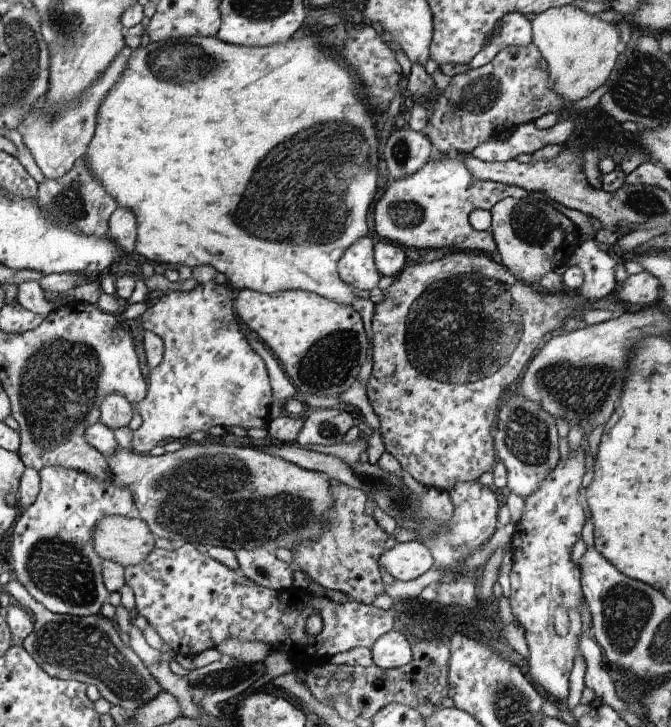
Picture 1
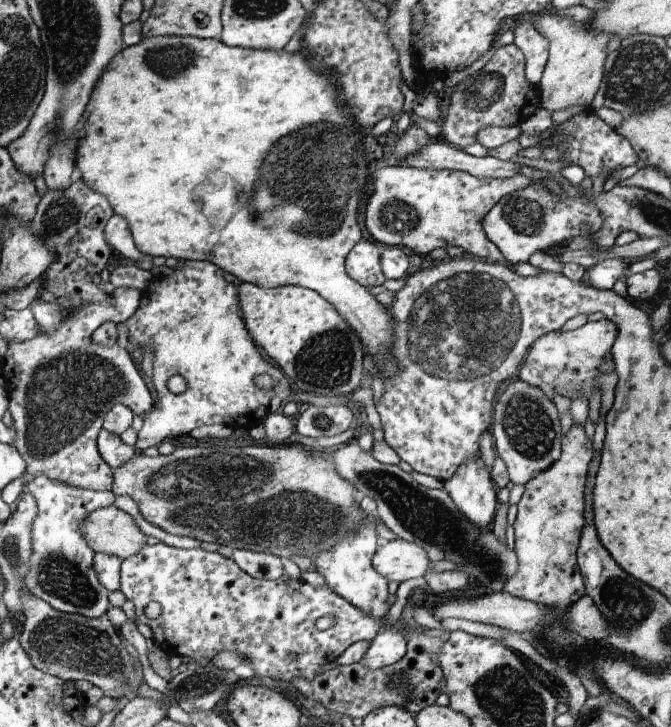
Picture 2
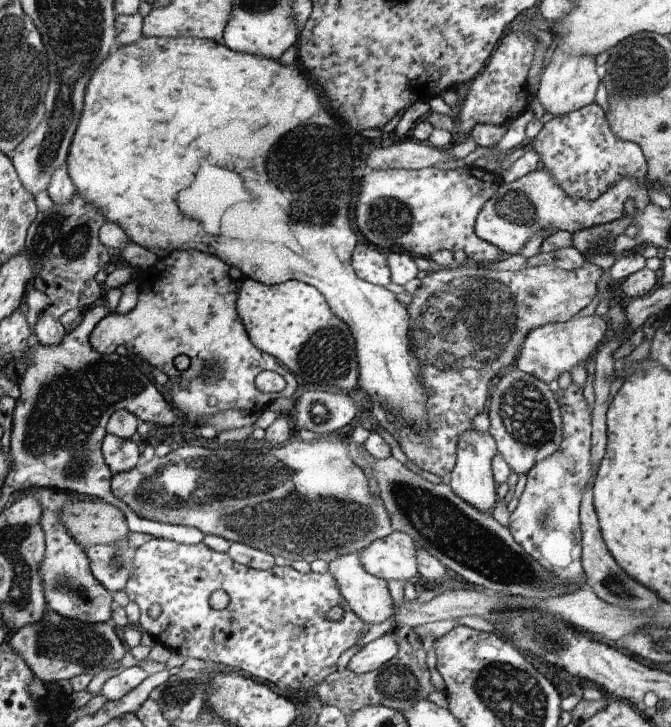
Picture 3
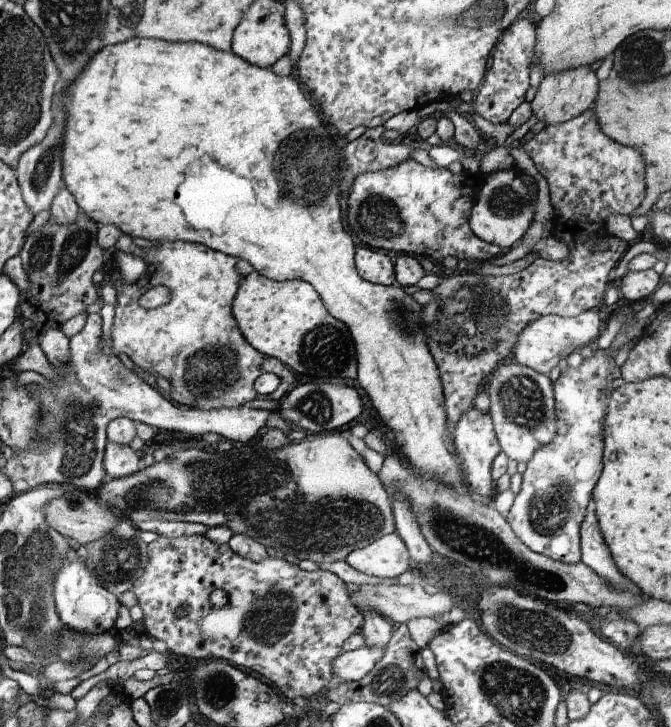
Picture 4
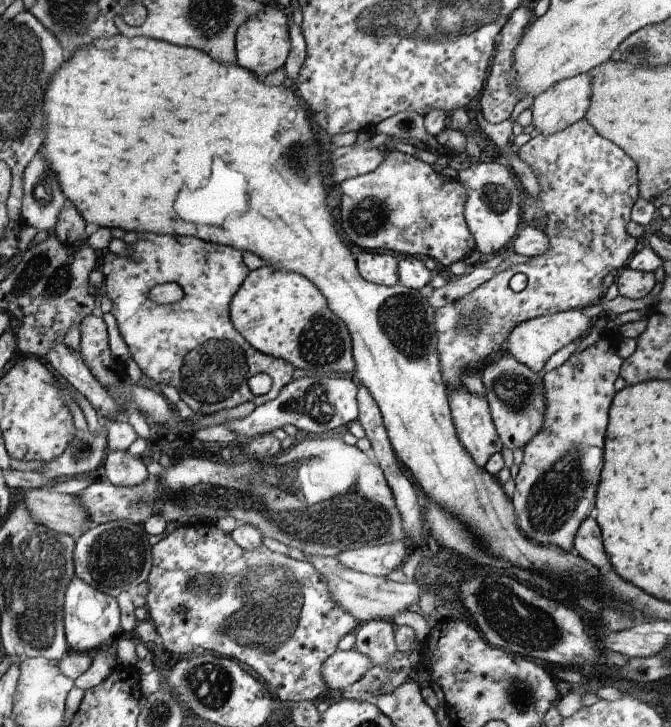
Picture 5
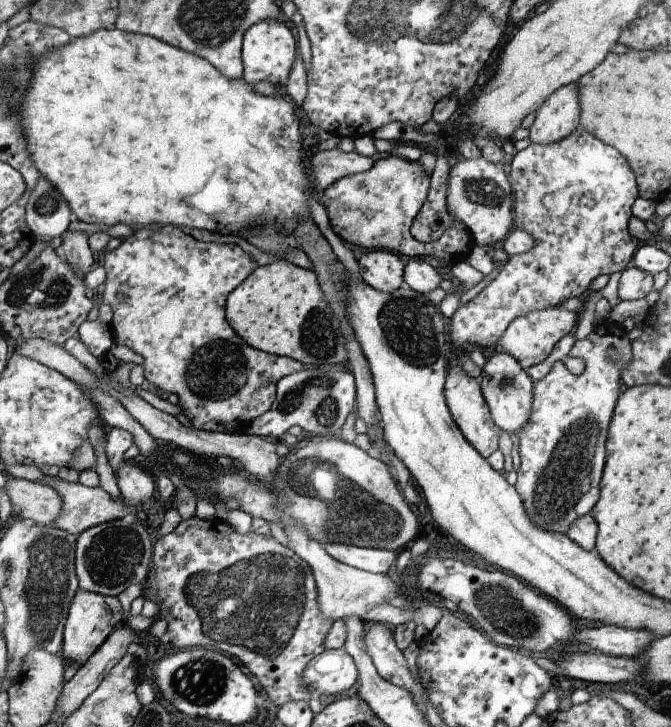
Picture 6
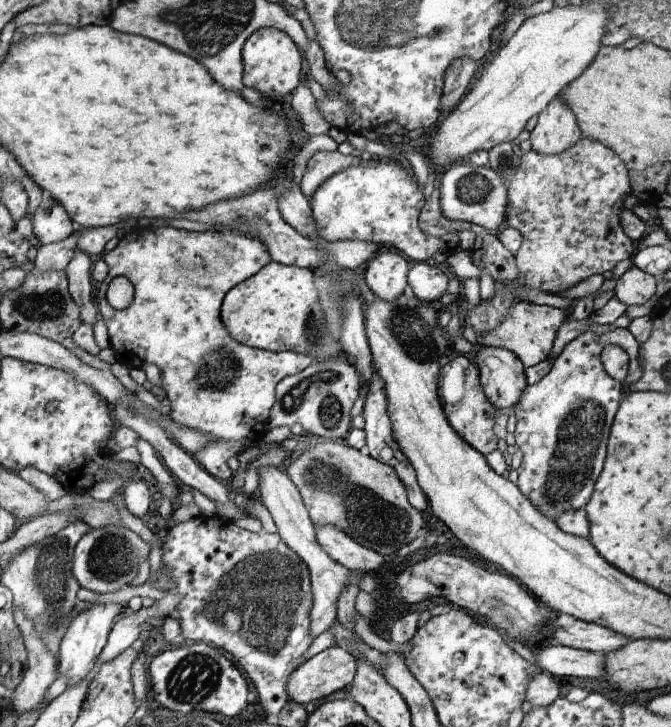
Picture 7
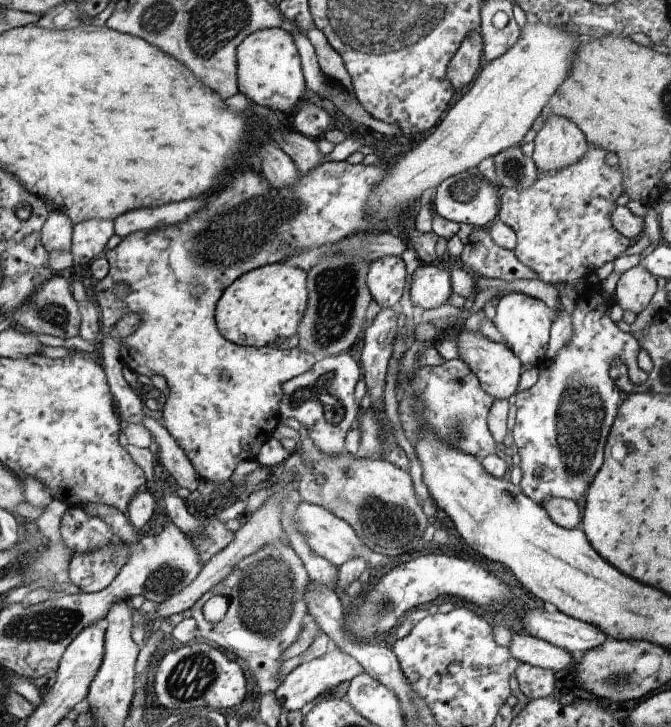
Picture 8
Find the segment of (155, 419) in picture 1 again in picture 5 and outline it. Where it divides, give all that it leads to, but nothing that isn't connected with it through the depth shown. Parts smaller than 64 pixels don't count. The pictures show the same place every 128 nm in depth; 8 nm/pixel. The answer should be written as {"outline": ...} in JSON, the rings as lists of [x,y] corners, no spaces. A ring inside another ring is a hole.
{"outline":[[[148,231],[137,233],[137,240],[133,245],[127,244],[128,254],[126,256],[116,255],[108,251],[104,255],[104,264],[102,264],[102,272],[104,275],[104,288],[106,288],[106,296],[112,301],[111,313],[116,318],[116,322],[119,328],[119,332],[126,342],[131,357],[134,362],[140,366],[140,370],[156,380],[160,386],[174,386],[180,395],[180,398],[186,402],[186,404],[198,415],[214,414],[214,412],[222,412],[223,410],[230,410],[234,406],[239,404],[244,404],[244,402],[252,402],[257,407],[262,406],[264,403],[273,401],[282,390],[282,387],[286,387],[288,383],[292,381],[291,376],[294,374],[296,369],[294,365],[291,365],[287,360],[275,358],[273,356],[264,354],[260,352],[259,349],[255,349],[235,328],[232,324],[230,315],[231,300],[234,298],[236,292],[239,288],[243,286],[242,282],[247,279],[249,269],[242,259],[242,251],[237,248],[232,248],[229,246],[219,245],[216,243],[209,243],[208,241],[203,241],[202,239],[191,237],[191,236],[168,236],[156,233],[150,233]],[[164,283],[176,283],[183,290],[183,297],[174,304],[159,305],[153,300],[150,300],[149,292],[156,285],[161,285]],[[262,373],[269,374],[272,377],[274,388],[270,389],[269,393],[265,395],[256,396],[249,387],[248,381],[254,375],[259,375]]]}

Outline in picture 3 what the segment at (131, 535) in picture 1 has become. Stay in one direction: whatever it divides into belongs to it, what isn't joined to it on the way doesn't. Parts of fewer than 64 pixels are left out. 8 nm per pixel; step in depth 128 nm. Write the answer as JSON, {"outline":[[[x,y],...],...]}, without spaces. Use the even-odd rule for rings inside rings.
{"outline":[[[100,499],[70,500],[64,504],[64,526],[86,550],[98,545],[128,541],[130,529],[124,514]]]}

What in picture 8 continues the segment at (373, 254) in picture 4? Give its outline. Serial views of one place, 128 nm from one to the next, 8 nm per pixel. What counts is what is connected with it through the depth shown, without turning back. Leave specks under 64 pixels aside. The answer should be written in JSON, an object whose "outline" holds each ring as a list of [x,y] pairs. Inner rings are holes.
{"outline":[[[384,256],[374,261],[367,274],[367,285],[382,308],[398,304],[406,288],[406,266],[398,256]]]}

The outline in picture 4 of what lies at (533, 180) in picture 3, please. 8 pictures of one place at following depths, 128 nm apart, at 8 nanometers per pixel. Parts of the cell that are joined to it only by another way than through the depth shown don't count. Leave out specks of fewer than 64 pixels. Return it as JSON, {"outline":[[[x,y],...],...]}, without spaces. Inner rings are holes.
{"outline":[[[516,168],[497,170],[484,175],[484,182],[479,188],[478,198],[471,208],[470,223],[472,232],[487,243],[498,245],[503,251],[510,250],[530,228],[534,216],[534,186],[522,184],[524,178],[516,174]]]}

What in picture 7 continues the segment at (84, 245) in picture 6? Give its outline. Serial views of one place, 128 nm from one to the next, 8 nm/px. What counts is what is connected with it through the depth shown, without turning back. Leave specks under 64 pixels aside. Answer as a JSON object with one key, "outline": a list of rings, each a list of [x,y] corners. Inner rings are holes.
{"outline":[[[75,249],[73,259],[68,263],[64,270],[67,279],[70,281],[71,296],[79,308],[82,309],[81,320],[84,323],[94,324],[100,314],[94,304],[92,296],[92,262],[86,253]]]}

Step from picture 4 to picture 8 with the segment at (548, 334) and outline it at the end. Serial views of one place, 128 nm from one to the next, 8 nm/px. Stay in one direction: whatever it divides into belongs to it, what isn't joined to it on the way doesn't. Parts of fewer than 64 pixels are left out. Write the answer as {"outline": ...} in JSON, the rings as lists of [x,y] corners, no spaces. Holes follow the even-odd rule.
{"outline":[[[524,293],[502,295],[496,304],[496,316],[492,322],[504,336],[504,340],[510,344],[510,348],[513,348],[516,356],[523,361],[525,371],[545,363],[548,334],[550,334],[550,326],[556,311],[556,307],[550,310],[542,300]]]}

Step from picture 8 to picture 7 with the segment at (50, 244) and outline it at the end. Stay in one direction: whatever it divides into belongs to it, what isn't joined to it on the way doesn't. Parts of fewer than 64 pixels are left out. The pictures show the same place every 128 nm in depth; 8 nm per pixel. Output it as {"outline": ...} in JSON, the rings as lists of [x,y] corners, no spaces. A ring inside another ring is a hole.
{"outline":[[[43,191],[43,198],[33,217],[34,231],[45,245],[59,243],[74,232],[73,220],[68,216],[67,209],[57,203],[48,192]]]}

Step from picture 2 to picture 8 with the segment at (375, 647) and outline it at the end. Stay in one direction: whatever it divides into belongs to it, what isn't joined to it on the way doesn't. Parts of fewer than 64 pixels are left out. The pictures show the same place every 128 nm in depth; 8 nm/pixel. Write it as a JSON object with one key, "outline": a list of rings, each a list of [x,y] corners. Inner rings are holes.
{"outline":[[[331,646],[326,654],[296,667],[283,677],[279,687],[275,690],[275,695],[284,711],[300,711],[304,704],[316,700],[323,692],[332,690],[334,686],[338,686],[338,684],[342,684],[346,680],[351,681],[355,676],[364,672],[363,665],[355,657]]]}

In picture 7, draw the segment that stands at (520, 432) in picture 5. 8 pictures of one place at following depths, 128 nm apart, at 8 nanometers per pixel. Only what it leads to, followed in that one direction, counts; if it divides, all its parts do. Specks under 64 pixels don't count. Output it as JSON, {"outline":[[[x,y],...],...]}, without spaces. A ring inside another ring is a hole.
{"outline":[[[477,346],[470,355],[470,359],[479,365],[479,376],[482,380],[484,392],[491,403],[500,409],[505,415],[510,415],[510,408],[515,408],[515,404],[522,398],[526,390],[526,378],[524,378],[524,366],[519,357],[504,347]]]}

